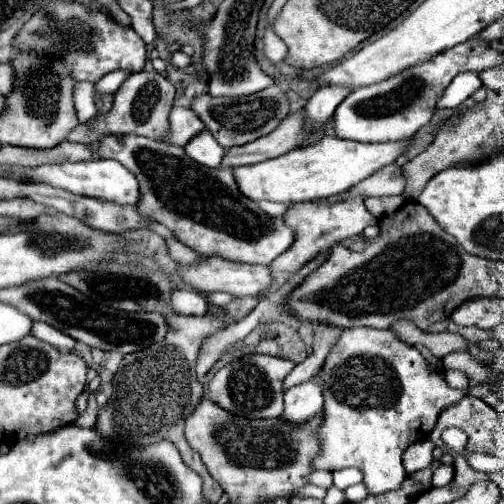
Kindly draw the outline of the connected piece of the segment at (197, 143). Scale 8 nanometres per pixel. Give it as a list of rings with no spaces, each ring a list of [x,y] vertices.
[[[204,129],[192,141],[188,141],[188,145],[184,149],[186,149],[188,157],[192,157],[196,163],[206,165],[206,167],[220,167],[220,161],[226,153],[218,145],[218,141],[212,137],[212,133],[208,133],[208,129]]]

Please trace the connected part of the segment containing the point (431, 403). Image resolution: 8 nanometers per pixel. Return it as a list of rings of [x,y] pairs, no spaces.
[[[372,327],[342,331],[320,369],[320,379],[324,381],[324,417],[318,429],[320,451],[312,459],[312,469],[356,467],[364,473],[372,495],[400,487],[406,477],[402,453],[412,443],[428,439],[440,411],[466,393],[448,387],[442,373],[430,373],[416,347],[402,343],[388,329]]]

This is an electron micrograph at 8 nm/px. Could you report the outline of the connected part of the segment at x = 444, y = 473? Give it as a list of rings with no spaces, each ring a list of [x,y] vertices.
[[[440,465],[434,471],[432,483],[434,483],[434,487],[444,487],[444,485],[448,485],[452,481],[452,477],[454,477],[454,467],[452,465]]]

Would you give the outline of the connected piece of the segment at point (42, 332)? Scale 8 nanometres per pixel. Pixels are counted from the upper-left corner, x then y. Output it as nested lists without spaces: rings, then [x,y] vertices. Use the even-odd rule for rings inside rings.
[[[34,321],[32,323],[32,335],[38,337],[40,341],[46,341],[46,343],[54,345],[60,351],[70,351],[74,347],[74,343],[76,343],[72,337],[64,335],[62,331],[54,329],[52,325],[46,325],[44,321]]]

